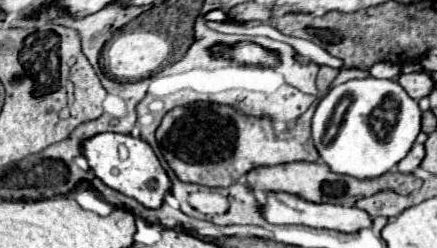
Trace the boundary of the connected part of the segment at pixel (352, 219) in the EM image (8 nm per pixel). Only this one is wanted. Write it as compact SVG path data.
M266 192L266 202L260 204L260 214L270 224L300 224L310 228L328 228L338 232L358 232L360 228L368 228L372 224L370 216L354 206L338 206L338 204L314 204L296 194L286 192Z

